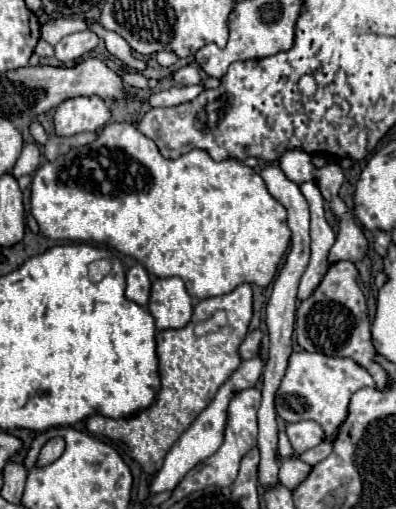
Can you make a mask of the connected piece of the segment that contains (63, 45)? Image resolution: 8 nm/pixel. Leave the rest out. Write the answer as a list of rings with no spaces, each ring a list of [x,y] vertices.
[[[84,30],[84,32],[76,32],[76,34],[70,34],[70,36],[64,36],[54,46],[54,52],[56,52],[56,58],[60,62],[70,64],[70,62],[80,60],[90,50],[94,50],[96,44],[98,44],[98,36],[94,32],[90,32],[90,30]]]

